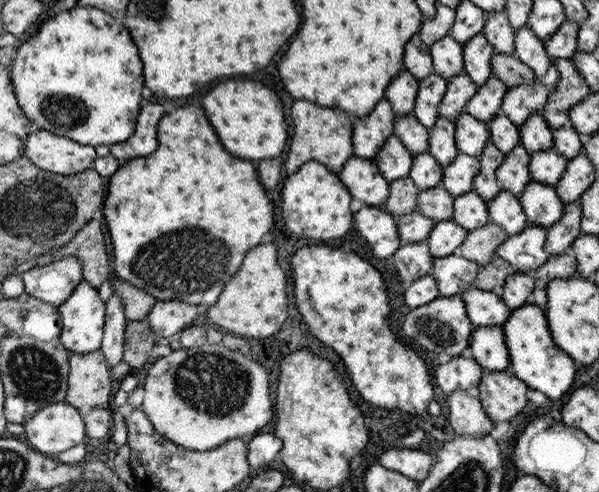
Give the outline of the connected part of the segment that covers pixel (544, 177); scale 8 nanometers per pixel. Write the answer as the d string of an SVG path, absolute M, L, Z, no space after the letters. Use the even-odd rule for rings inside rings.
M553 148L529 154L529 175L532 181L555 187L565 173L567 159L560 156Z

